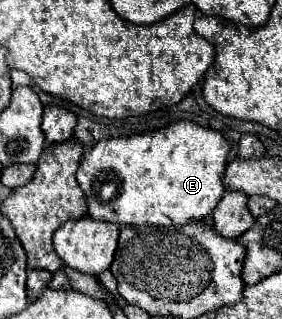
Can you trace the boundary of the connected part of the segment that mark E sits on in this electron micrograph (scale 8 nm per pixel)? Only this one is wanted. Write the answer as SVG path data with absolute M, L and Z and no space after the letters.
M180 120L154 132L100 140L84 152L76 180L84 192L88 216L94 220L118 226L182 226L192 220L204 220L220 202L224 194L222 172L228 152L230 142L222 132Z

